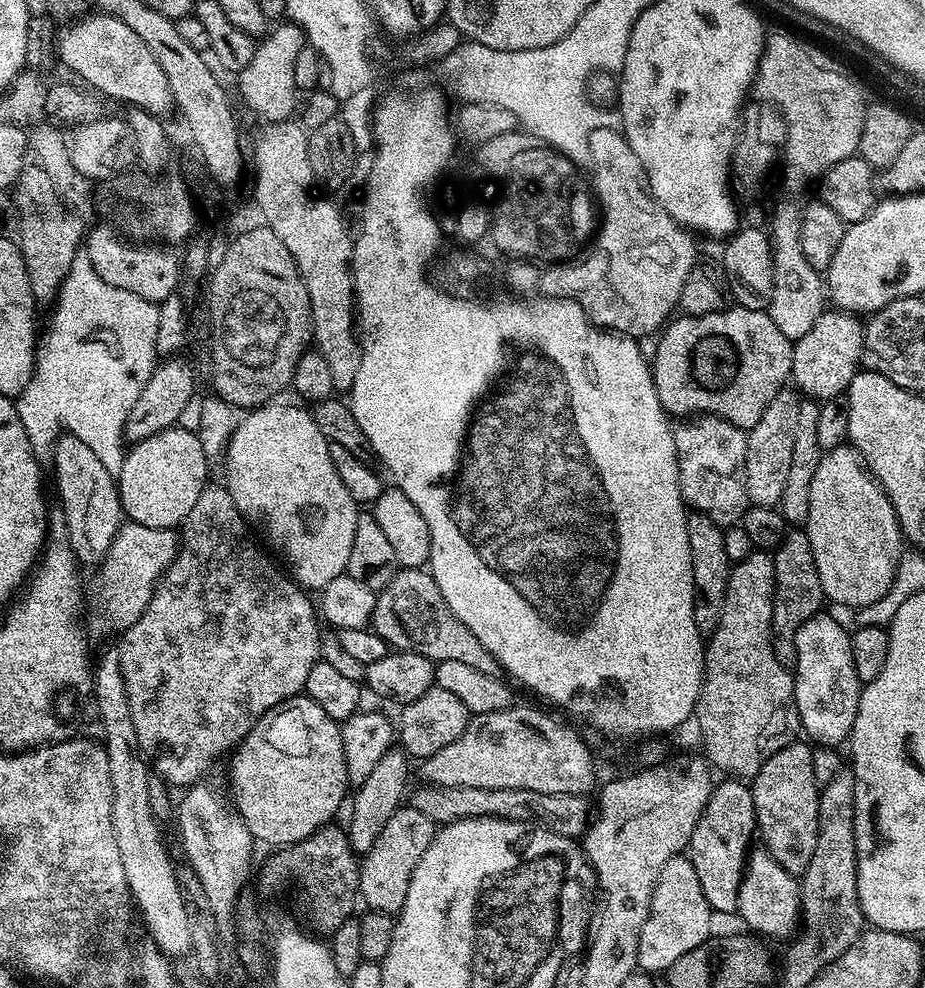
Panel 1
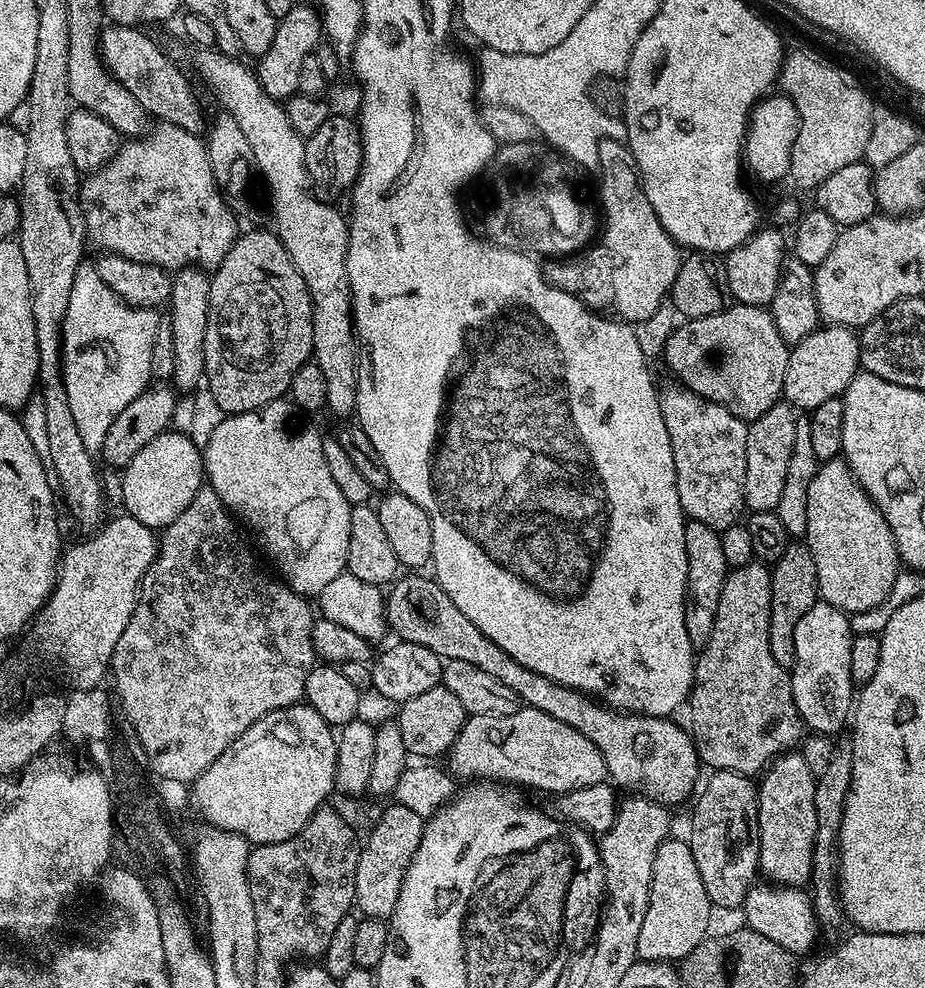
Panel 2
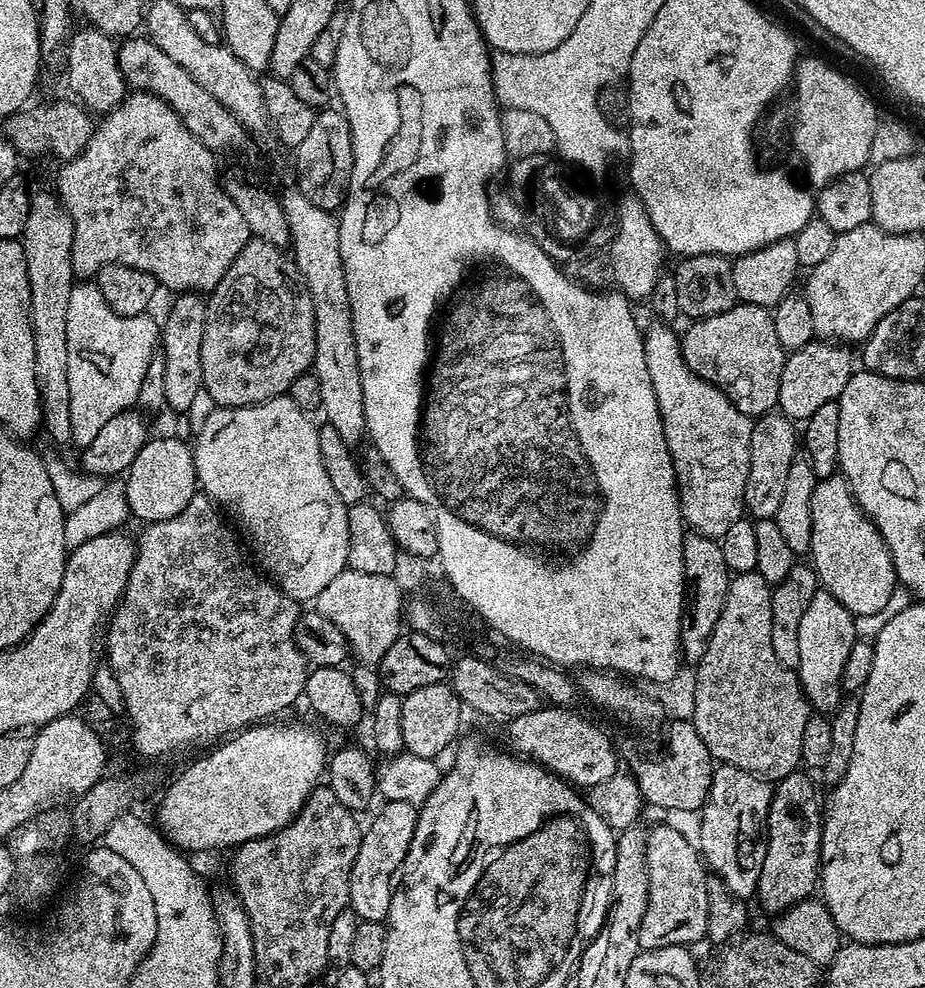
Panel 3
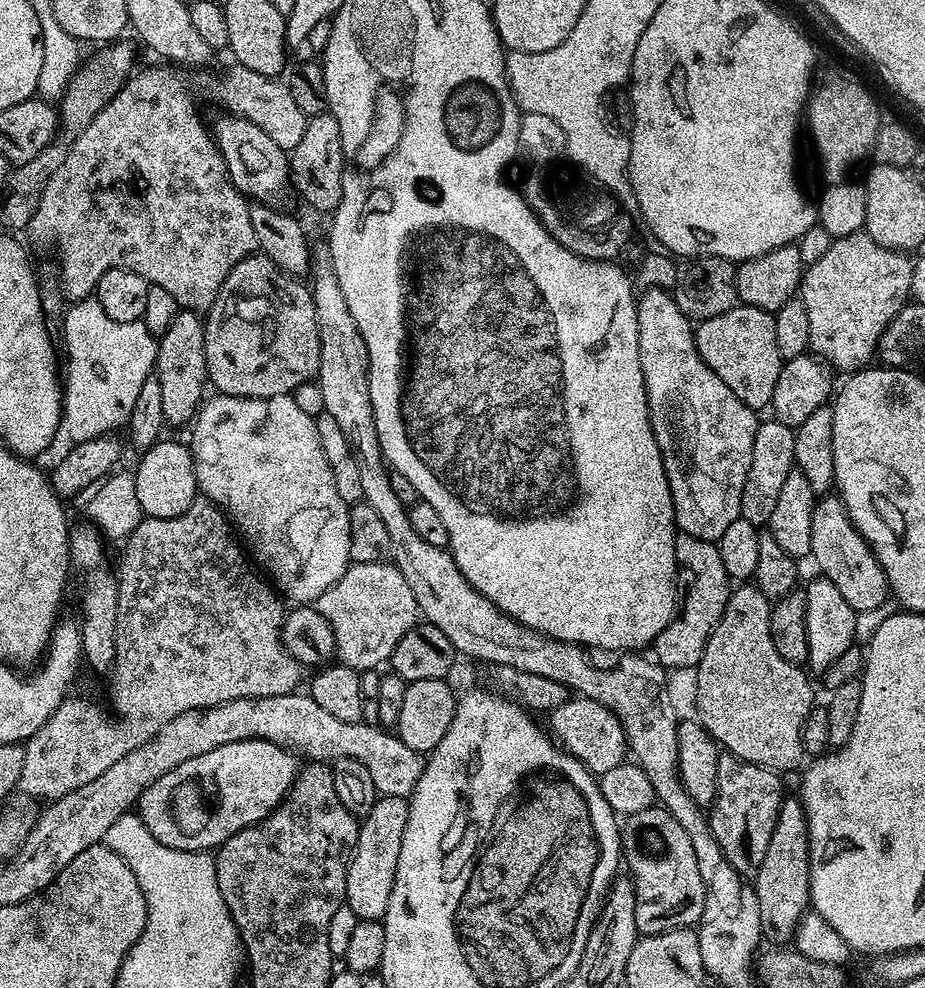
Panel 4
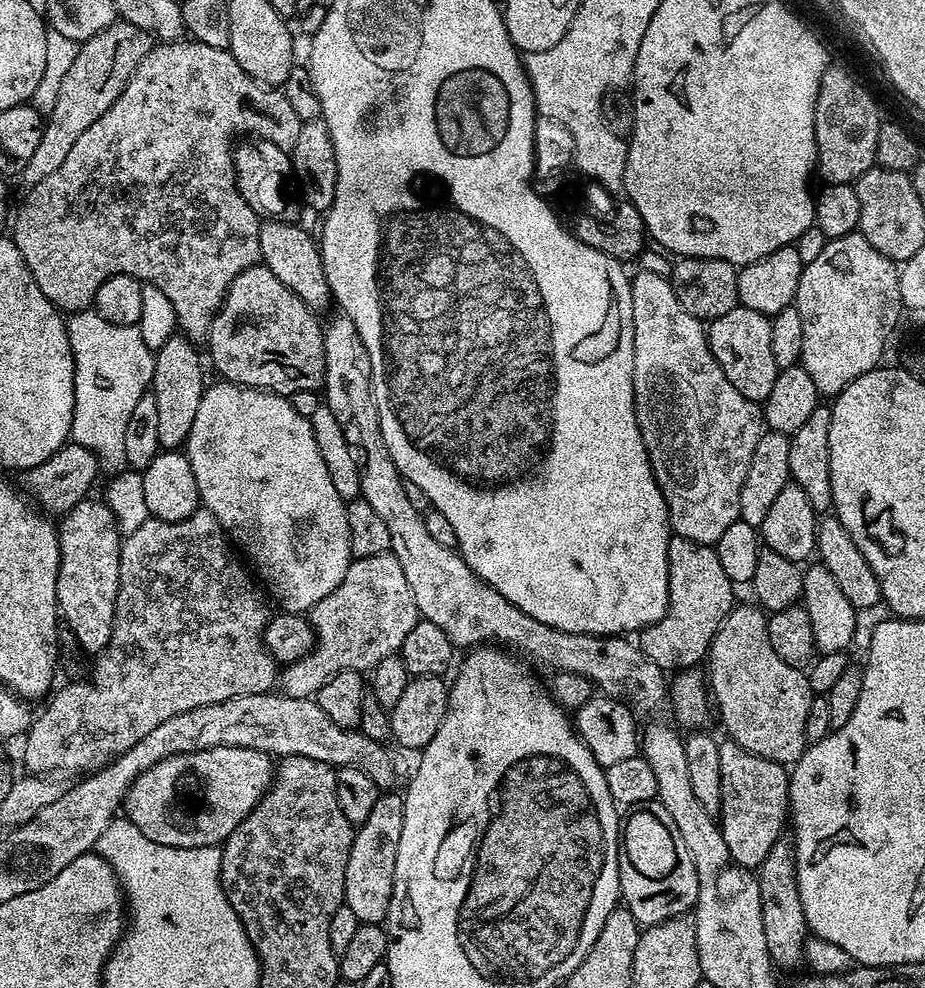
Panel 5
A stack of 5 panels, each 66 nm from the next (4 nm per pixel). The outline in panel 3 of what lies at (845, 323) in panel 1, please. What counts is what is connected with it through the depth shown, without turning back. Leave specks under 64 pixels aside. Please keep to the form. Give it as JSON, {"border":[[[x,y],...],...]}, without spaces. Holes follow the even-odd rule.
{"border":[[[813,342],[802,346],[797,352],[787,353],[782,370],[782,382],[778,386],[778,408],[789,420],[803,422],[826,402],[839,401],[846,382],[854,371],[852,356],[847,347],[832,342]]]}

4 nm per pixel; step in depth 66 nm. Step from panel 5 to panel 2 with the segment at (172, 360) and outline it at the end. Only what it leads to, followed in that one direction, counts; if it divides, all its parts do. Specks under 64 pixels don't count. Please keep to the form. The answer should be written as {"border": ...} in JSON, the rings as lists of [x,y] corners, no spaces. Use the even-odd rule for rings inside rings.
{"border":[[[188,265],[173,275],[169,296],[170,317],[168,323],[174,337],[174,374],[171,383],[179,391],[195,391],[203,381],[205,370],[205,336],[209,321],[211,277],[196,265]],[[200,382],[200,385],[198,385]]]}

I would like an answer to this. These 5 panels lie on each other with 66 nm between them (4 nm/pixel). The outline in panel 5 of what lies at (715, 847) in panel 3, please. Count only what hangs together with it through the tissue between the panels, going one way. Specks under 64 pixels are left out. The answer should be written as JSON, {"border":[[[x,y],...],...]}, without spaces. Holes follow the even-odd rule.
{"border":[[[721,743],[718,750],[720,769],[722,770],[722,802],[718,813],[718,823],[722,838],[726,840],[726,850],[730,850],[730,858],[735,864],[749,870],[759,869],[760,863],[770,854],[770,846],[781,839],[786,821],[790,816],[788,802],[789,769],[778,762],[770,762],[758,754],[750,754],[742,746],[734,743]]]}

